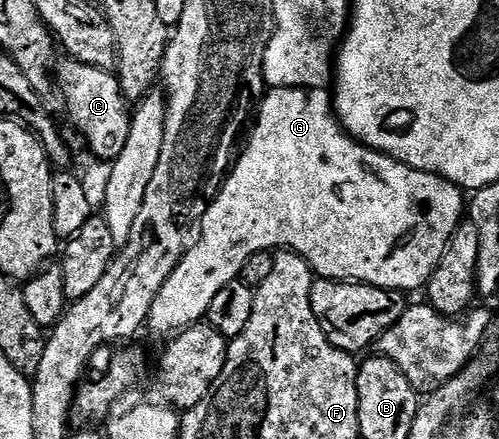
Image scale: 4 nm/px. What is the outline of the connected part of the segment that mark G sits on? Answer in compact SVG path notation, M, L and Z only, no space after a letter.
M278 87L270 90L259 104L259 110L256 112L252 127L253 132L249 135L249 144L246 145L242 155L240 152L236 156L225 182L221 185L221 190L217 192L217 196L209 204L207 213L200 221L195 242L179 261L179 265L175 265L175 269L171 273L171 277L167 277L163 289L159 289L159 293L149 310L148 330L151 329L157 335L169 337L174 333L186 331L188 327L200 324L208 316L211 301L215 301L219 289L223 289L227 284L234 282L240 276L243 265L247 265L250 257L260 251L273 253L278 249L291 250L297 255L303 256L309 262L309 266L312 267L314 276L322 279L370 283L373 287L381 287L385 291L400 291L402 293L417 291L420 287L422 290L428 284L431 276L437 272L437 266L440 265L445 250L449 248L449 243L453 240L457 226L463 221L464 215L461 214L465 211L465 203L467 207L467 199L466 196L465 199L461 196L464 195L462 188L458 187L456 183L452 183L451 180L443 178L442 175L433 175L429 171L420 171L415 167L409 167L407 164L385 155L382 151L372 151L370 147L364 147L357 140L352 139L337 119L330 92L319 87L308 87L307 89Z

